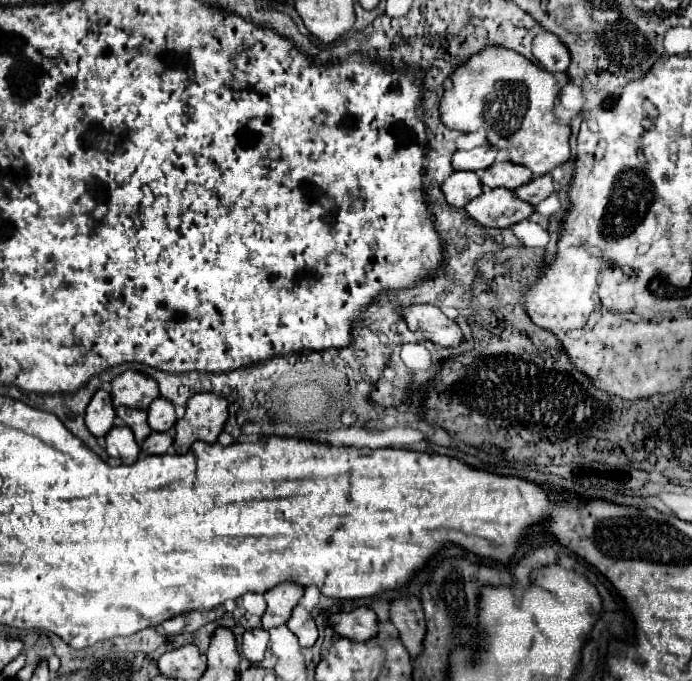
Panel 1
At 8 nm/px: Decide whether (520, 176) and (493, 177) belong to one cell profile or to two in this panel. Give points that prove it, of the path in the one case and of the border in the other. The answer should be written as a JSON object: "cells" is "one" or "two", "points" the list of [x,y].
{"cells":"one","points":[[507,170]]}

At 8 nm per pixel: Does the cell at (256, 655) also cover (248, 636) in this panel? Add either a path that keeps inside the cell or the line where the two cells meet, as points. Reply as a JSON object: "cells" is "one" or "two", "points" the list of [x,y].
{"cells":"one","points":[[254,646]]}

